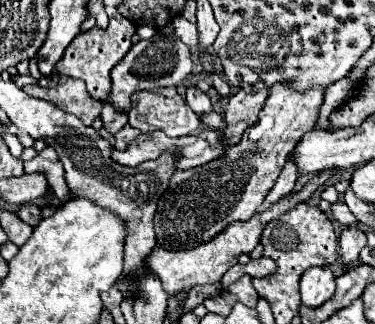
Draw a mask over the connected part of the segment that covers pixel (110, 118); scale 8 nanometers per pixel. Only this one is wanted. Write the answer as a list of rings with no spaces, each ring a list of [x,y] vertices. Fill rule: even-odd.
[[[104,102],[104,108],[102,108],[102,112],[100,112],[100,120],[102,120],[104,128],[106,128],[110,134],[116,134],[122,126],[128,124],[128,116],[126,116],[124,112],[116,112],[116,110],[112,108],[112,104],[106,104],[106,102]]]

